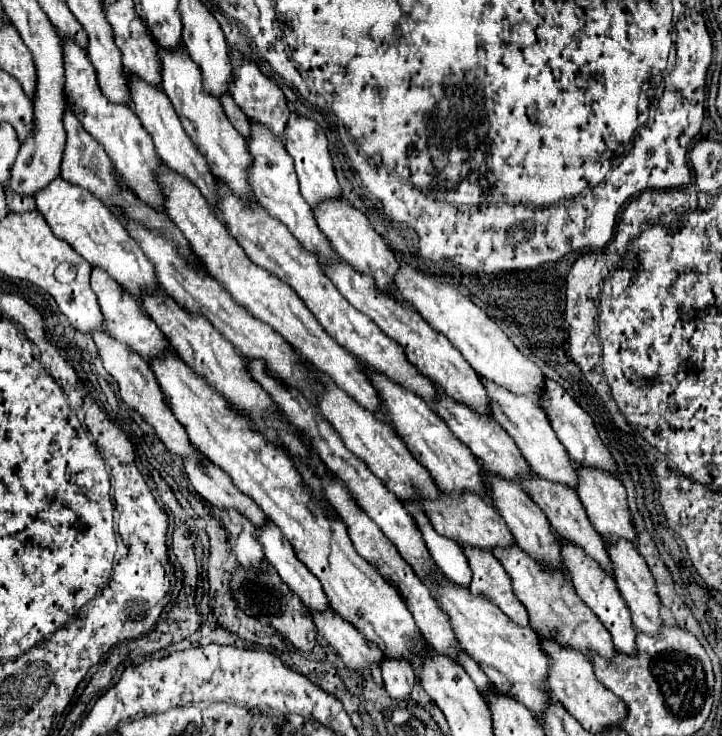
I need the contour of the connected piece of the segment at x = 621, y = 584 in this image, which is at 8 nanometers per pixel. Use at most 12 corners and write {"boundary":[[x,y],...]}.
{"boundary":[[605,542],[635,630],[659,634],[655,580],[635,546]]}

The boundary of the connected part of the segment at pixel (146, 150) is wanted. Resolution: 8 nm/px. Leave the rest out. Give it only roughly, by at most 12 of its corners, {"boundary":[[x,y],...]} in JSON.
{"boundary":[[63,40],[71,110],[133,192],[165,210],[151,136]]}

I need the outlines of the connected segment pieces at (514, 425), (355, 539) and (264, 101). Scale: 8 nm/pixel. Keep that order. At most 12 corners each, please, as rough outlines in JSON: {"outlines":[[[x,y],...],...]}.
{"outlines":[[[481,378],[531,470],[577,486],[575,464],[533,398]],[[337,482],[327,502],[355,550],[403,594],[431,646],[457,660],[457,638],[431,588]],[[247,58],[229,94],[253,122],[283,136],[289,108],[275,82]]]}

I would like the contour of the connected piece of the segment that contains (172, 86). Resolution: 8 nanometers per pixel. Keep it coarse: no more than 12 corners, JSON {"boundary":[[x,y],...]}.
{"boundary":[[157,46],[161,86],[211,172],[253,198],[245,138],[183,46]]}

